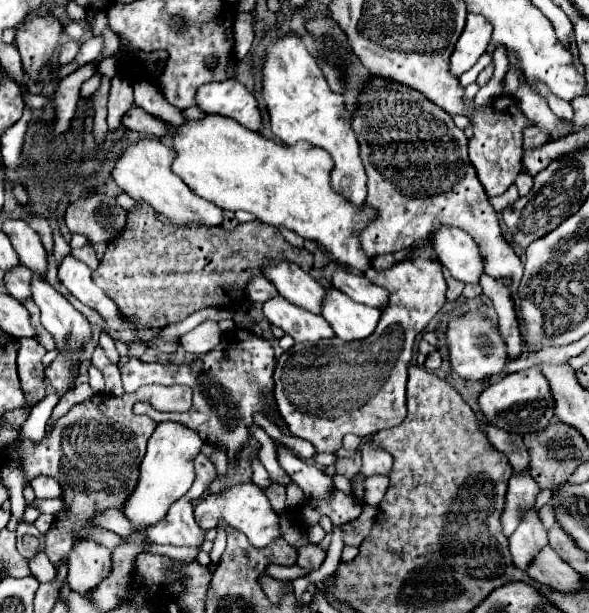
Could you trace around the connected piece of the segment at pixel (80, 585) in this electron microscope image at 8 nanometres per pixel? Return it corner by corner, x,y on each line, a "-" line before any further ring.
77,540
67,558
69,576
67,584
77,592
89,592
111,572
111,550
93,542
93,540

